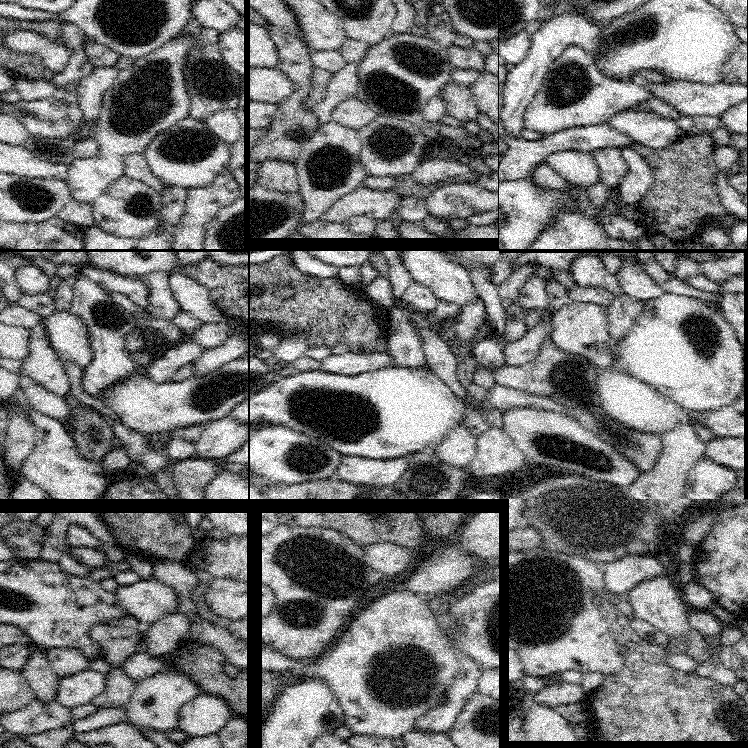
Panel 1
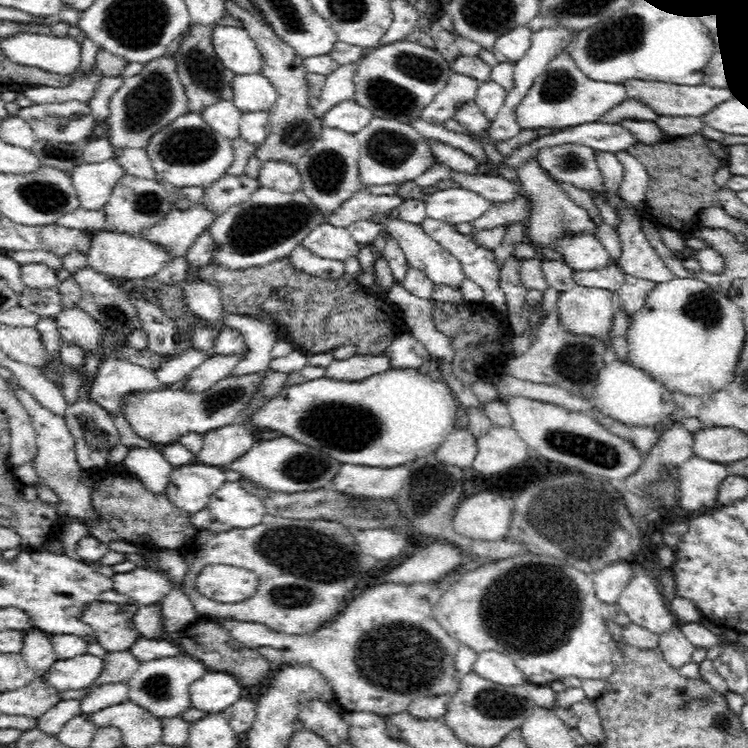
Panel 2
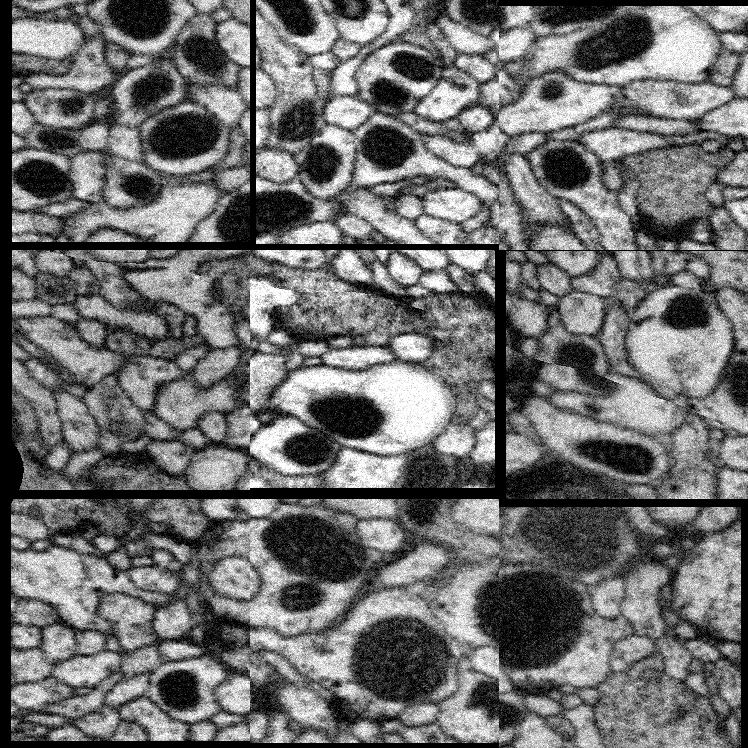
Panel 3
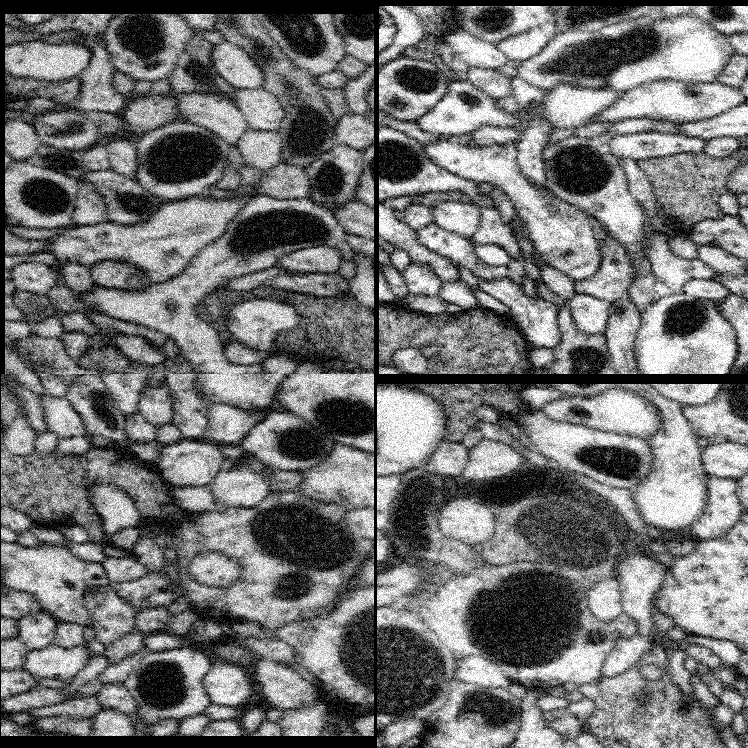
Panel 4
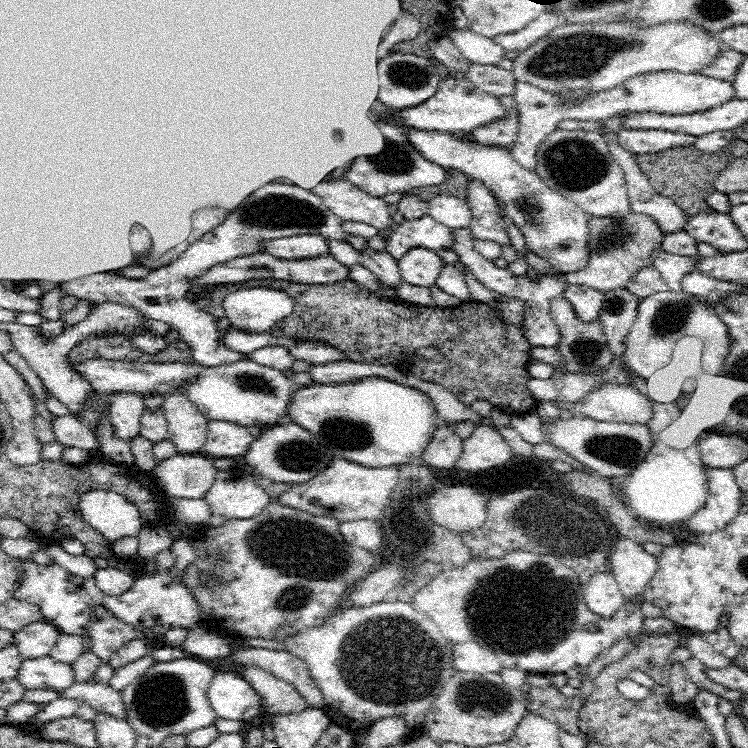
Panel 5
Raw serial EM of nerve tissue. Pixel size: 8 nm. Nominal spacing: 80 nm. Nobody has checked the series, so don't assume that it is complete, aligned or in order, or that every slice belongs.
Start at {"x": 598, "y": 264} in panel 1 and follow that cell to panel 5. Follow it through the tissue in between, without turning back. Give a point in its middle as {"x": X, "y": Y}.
{"x": 557, "y": 230}

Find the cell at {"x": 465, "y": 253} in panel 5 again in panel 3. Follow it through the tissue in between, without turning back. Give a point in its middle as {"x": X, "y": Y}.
{"x": 530, "y": 318}

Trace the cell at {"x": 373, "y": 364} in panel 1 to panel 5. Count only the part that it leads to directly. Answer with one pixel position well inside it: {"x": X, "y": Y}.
{"x": 335, "y": 373}

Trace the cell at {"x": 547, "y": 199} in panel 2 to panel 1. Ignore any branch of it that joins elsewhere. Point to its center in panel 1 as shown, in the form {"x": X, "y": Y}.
{"x": 573, "y": 233}

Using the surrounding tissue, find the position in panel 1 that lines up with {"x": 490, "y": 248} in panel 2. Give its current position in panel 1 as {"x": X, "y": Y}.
{"x": 495, "y": 258}

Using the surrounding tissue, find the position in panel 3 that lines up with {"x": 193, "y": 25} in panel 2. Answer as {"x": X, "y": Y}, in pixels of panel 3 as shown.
{"x": 200, "y": 17}

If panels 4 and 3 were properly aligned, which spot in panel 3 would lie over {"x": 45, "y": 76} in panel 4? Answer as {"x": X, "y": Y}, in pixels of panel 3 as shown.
{"x": 42, "y": 53}

